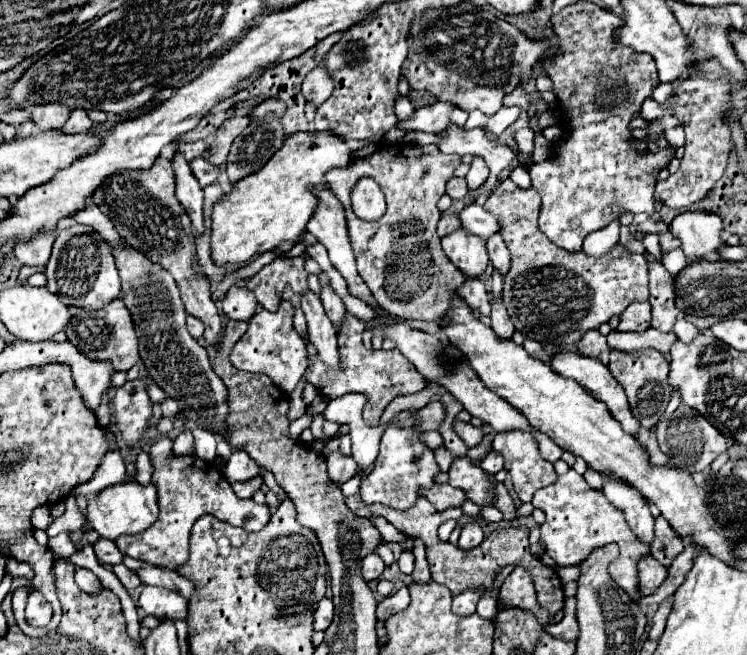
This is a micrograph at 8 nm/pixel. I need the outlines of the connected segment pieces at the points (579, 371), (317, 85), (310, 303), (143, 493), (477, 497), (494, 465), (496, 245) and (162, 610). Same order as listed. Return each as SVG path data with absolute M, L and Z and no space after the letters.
M565 352L565 354L559 354L551 360L551 368L555 368L557 374L565 376L565 378L573 378L575 382L579 382L589 394L593 394L597 400L601 400L603 404L607 404L609 412L613 414L613 418L623 426L625 432L629 434L635 434L637 438L637 430L639 430L639 422L633 418L631 414L631 408L627 404L627 396L623 392L623 386L611 376L609 368L605 364L599 364L599 360L593 360L593 358L587 358L587 356L581 356L577 352Z
M317 66L315 70L311 70L303 80L303 96L307 102L313 102L315 106L323 104L331 96L331 90L333 90L333 84L323 66Z
M313 292L305 294L301 300L301 308L307 318L307 332L309 332L309 342L315 346L319 360L325 366L339 366L339 346L337 346L337 332L327 318L323 304L319 296Z
M123 482L123 484L113 484L101 490L97 496L89 500L87 510L83 512L85 520L93 526L93 530L99 532L99 536L107 540L117 540L119 536L125 534L139 534L145 532L155 520L159 518L159 504L157 504L157 488L155 484L141 486L137 482Z
M469 458L453 460L449 468L449 484L467 492L467 498L473 500L477 506L491 504L493 496L489 494L491 482L487 480L485 472L477 468Z
M491 450L491 452L481 460L481 464L479 464L479 466L481 466L485 472L495 474L495 472L503 470L503 456L499 456L499 452Z
M497 232L495 236L489 236L485 240L485 248L487 248L487 254L489 254L489 260L495 268L501 270L501 274L505 274L509 270L509 250L501 238L501 234Z
M143 586L139 596L139 608L143 614L151 614L159 620L187 616L187 600L183 600L183 596L179 596L177 592L159 586Z

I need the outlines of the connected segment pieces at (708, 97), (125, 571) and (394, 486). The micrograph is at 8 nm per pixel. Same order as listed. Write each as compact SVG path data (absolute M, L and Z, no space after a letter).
M697 76L695 90L677 90L673 94L673 116L685 130L685 154L677 172L664 181L657 182L657 200L669 208L687 208L699 202L723 176L727 158L731 152L731 132L723 124L721 114L729 108L729 84L727 80L707 80Z
M125 564L115 566L115 568L113 568L113 572L117 574L117 578L121 580L121 584L123 584L127 590L133 590L133 588L137 588L137 586L141 586L141 584L143 584L143 582L139 580L139 576L137 576L133 570L129 570Z
M417 410L397 412L383 432L379 456L375 460L373 470L361 480L361 498L363 502L379 502L387 504L393 510L407 510L419 498L423 488L431 488L435 484L435 476L439 474L439 466L435 462L433 450L421 442L421 432L415 428Z

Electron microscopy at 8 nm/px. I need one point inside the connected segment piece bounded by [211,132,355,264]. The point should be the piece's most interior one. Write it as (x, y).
(273, 205)

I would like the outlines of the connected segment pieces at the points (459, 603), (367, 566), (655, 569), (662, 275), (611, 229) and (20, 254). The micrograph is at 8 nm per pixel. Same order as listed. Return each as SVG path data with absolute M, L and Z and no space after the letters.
M475 590L463 592L463 594L459 594L459 596L453 598L451 610L453 610L457 616L471 616L471 614L475 614L477 602L479 602L479 592L475 592Z
M371 552L371 554L367 554L367 556L363 558L361 574L363 574L365 580L377 580L377 578L383 574L383 570L385 570L385 564L383 564L383 560L379 558L379 554Z
M645 556L639 562L639 590L643 596L653 594L665 578L667 578L667 568L659 564L653 556Z
M653 256L647 258L649 264L649 302L653 306L651 326L661 332L671 332L679 308L675 306L675 284L671 284L671 274Z
M611 222L607 228L603 228L599 232L593 232L585 238L583 252L587 256L599 258L613 248L613 240L617 240L617 236L619 236L619 222Z
M57 230L41 234L41 236L37 236L29 242L17 244L15 250L13 250L15 258L23 266L45 266L49 256L51 256L51 246L53 246L55 236L57 236Z

